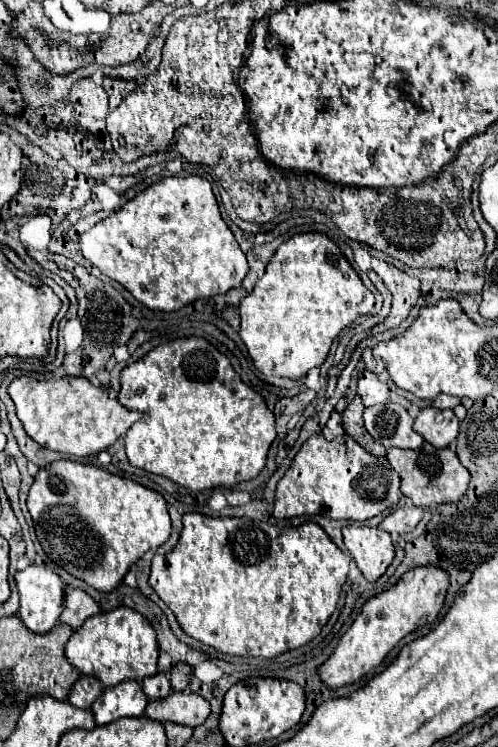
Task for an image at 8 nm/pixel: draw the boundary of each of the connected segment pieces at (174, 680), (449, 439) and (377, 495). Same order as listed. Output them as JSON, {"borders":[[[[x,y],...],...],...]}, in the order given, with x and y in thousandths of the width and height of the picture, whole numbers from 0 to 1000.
{"borders":[[[[347,890],[339,898],[339,912],[343,912],[343,922],[347,925],[371,925],[380,912],[384,912],[388,896],[376,890]]],[[[853,545],[833,558],[829,574],[869,598],[902,598],[922,580],[922,561],[910,556],[906,548],[882,550],[873,545]]],[[[629,582],[592,609],[584,625],[556,647],[548,692],[600,692],[600,689],[649,689],[661,695],[697,697],[737,697],[805,668],[805,641],[781,625],[777,614],[757,614],[737,606],[701,582],[673,590],[653,590],[653,585]]]]}

